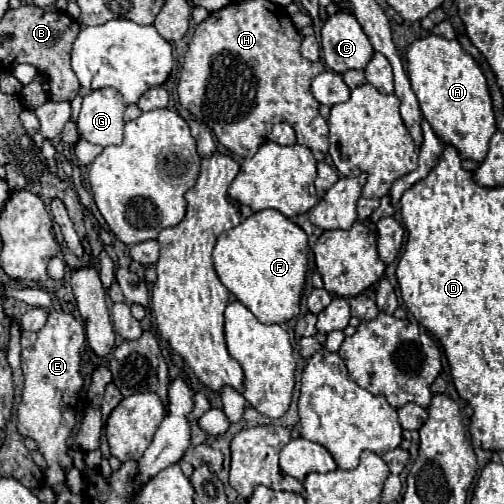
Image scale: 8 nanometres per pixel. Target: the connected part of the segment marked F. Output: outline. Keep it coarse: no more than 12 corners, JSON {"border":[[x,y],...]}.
{"border":[[262,210],[218,236],[220,282],[262,322],[298,316],[306,232]]}

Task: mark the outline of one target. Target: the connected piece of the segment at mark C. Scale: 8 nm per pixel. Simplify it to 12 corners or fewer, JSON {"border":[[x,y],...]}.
{"border":[[330,16],[320,34],[324,62],[344,74],[374,56],[358,20]]}

